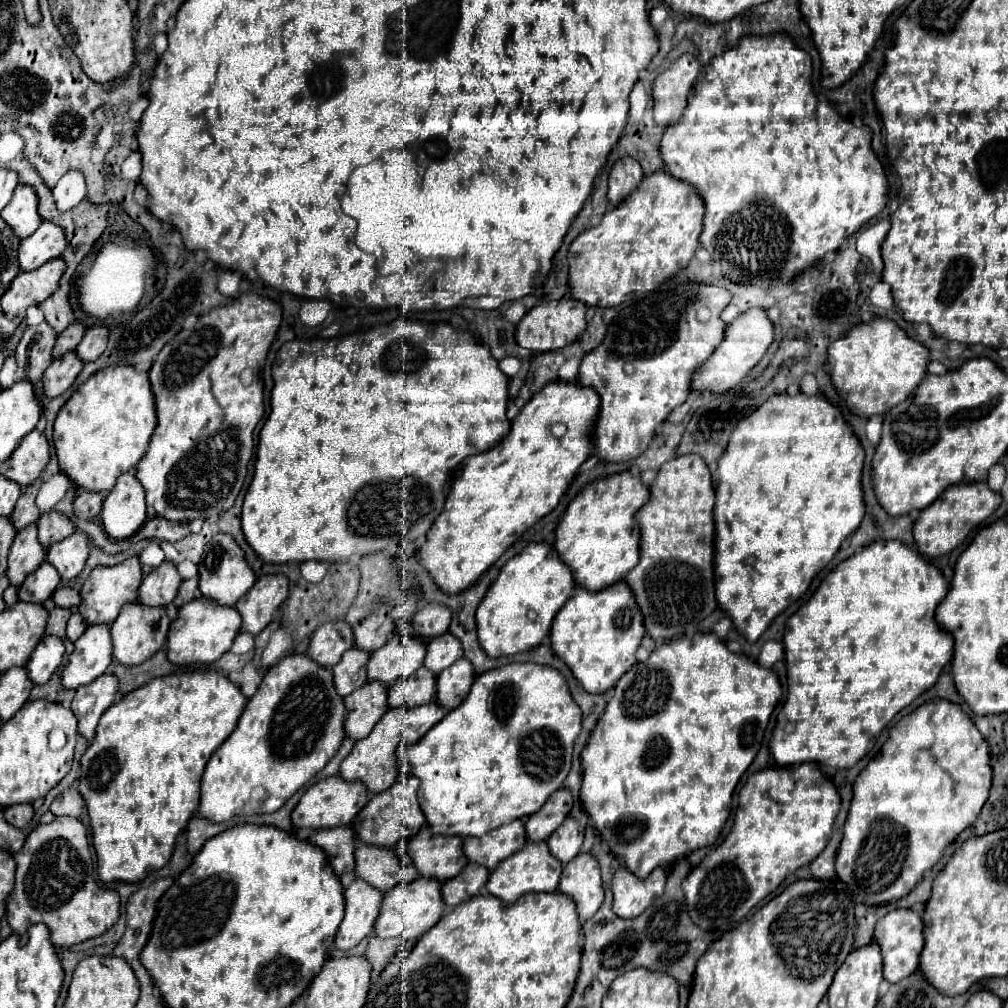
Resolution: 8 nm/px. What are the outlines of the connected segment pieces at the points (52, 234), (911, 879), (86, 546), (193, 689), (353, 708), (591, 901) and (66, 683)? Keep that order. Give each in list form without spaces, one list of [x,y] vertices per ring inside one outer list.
[[[42,221],[38,231],[26,239],[22,239],[18,249],[18,261],[22,271],[26,269],[38,269],[46,261],[60,257],[66,249],[66,231],[64,227]]]
[[[932,699],[932,701],[926,701],[924,705],[916,707],[910,715],[902,717],[892,729],[890,729],[890,737],[888,741],[884,743],[882,751],[878,757],[874,757],[864,769],[862,773],[858,775],[856,783],[854,783],[854,799],[852,799],[852,807],[850,807],[850,813],[848,813],[848,819],[846,819],[846,825],[844,825],[844,837],[842,837],[842,843],[840,843],[840,849],[838,849],[838,855],[836,855],[836,873],[838,877],[848,883],[852,895],[856,901],[862,901],[864,905],[884,905],[892,899],[900,899],[904,895],[908,895],[914,885],[922,879],[924,871],[932,869],[938,859],[942,857],[942,851],[946,845],[950,845],[966,827],[970,827],[982,805],[986,803],[988,799],[988,791],[990,791],[990,785],[992,785],[992,753],[990,753],[990,745],[988,741],[982,737],[982,733],[976,729],[974,721],[970,719],[970,715],[966,715],[960,705],[956,703],[950,703],[948,699]]]
[[[76,529],[66,539],[48,547],[46,561],[52,563],[60,573],[62,581],[68,583],[80,575],[88,555],[90,555],[90,537],[84,531]]]
[[[190,671],[152,679],[144,687],[122,697],[104,711],[92,745],[82,755],[82,775],[78,791],[82,793],[90,825],[92,843],[98,855],[98,875],[102,881],[138,883],[150,871],[164,867],[174,851],[176,837],[200,805],[200,781],[210,755],[234,731],[248,697],[218,671]]]
[[[370,681],[364,687],[356,689],[344,697],[348,717],[346,717],[346,735],[352,739],[366,737],[380,717],[390,709],[388,705],[388,687],[384,683]]]
[[[578,853],[576,859],[564,865],[558,889],[574,899],[580,921],[588,921],[604,901],[598,859],[592,853]]]
[[[92,625],[74,643],[68,665],[62,671],[62,689],[76,689],[92,683],[108,671],[112,663],[110,625]]]

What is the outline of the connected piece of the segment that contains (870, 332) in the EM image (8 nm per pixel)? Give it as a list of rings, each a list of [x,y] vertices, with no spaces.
[[[874,317],[870,323],[854,325],[846,337],[828,347],[826,371],[852,411],[862,417],[872,417],[876,413],[884,415],[908,399],[926,377],[928,361],[930,353],[922,343],[912,341],[892,319]]]

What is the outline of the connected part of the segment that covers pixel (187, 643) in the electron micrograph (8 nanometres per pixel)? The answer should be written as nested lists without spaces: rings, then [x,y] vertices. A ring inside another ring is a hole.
[[[198,597],[192,603],[180,607],[178,619],[184,619],[184,625],[180,629],[174,627],[168,633],[168,659],[176,665],[212,663],[220,659],[226,651],[230,651],[242,625],[242,617],[234,607],[224,607],[218,601],[206,597]]]

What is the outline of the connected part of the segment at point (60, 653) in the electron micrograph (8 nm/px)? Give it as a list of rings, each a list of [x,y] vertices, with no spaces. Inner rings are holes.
[[[46,635],[36,645],[36,651],[32,653],[32,659],[26,665],[30,679],[38,685],[48,681],[50,675],[62,665],[64,653],[66,653],[66,647],[64,647],[62,639],[56,635]]]

